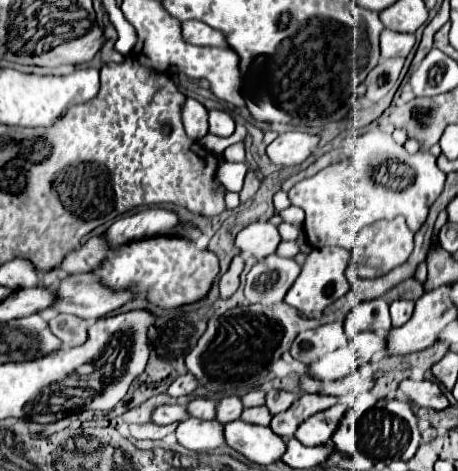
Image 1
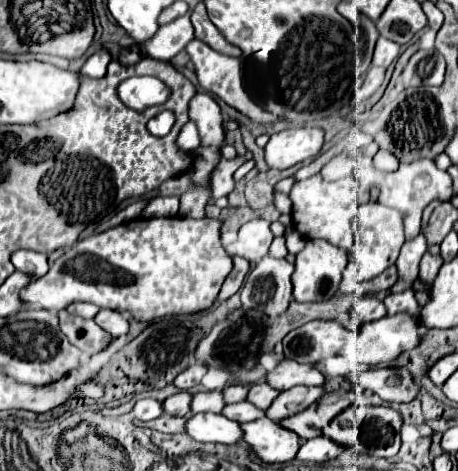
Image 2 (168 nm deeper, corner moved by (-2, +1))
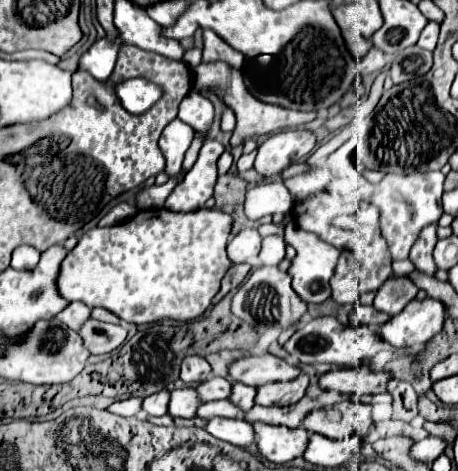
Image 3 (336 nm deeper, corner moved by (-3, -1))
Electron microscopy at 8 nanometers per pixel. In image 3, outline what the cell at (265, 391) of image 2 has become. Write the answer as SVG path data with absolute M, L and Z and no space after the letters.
M235 383L229 399L247 413L247 409L251 409L255 405L255 395L257 395L257 387L249 387L249 385L243 385L243 383Z

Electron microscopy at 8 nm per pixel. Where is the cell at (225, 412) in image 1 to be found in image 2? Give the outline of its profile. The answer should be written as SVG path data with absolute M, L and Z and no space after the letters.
M200 391L192 395L192 403L190 403L190 411L192 415L196 413L220 413L224 407L224 399L220 391Z

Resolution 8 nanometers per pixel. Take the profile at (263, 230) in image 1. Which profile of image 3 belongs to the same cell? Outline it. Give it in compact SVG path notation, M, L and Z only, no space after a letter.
M247 227L239 231L227 245L227 255L231 263L253 263L261 251L263 237L259 235L257 227Z

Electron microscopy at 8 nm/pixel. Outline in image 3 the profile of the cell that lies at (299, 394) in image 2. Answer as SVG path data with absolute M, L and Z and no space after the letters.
M303 375L299 379L293 379L291 383L269 383L259 387L259 395L257 395L257 403L263 407L271 407L271 405L295 405L297 401L301 401L307 393L309 387L309 377Z

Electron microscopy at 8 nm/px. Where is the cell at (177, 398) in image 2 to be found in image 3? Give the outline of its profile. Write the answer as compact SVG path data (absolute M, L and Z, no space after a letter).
M159 391L155 395L149 395L143 401L143 411L147 415L163 417L163 415L167 415L167 401L169 401L169 391Z

